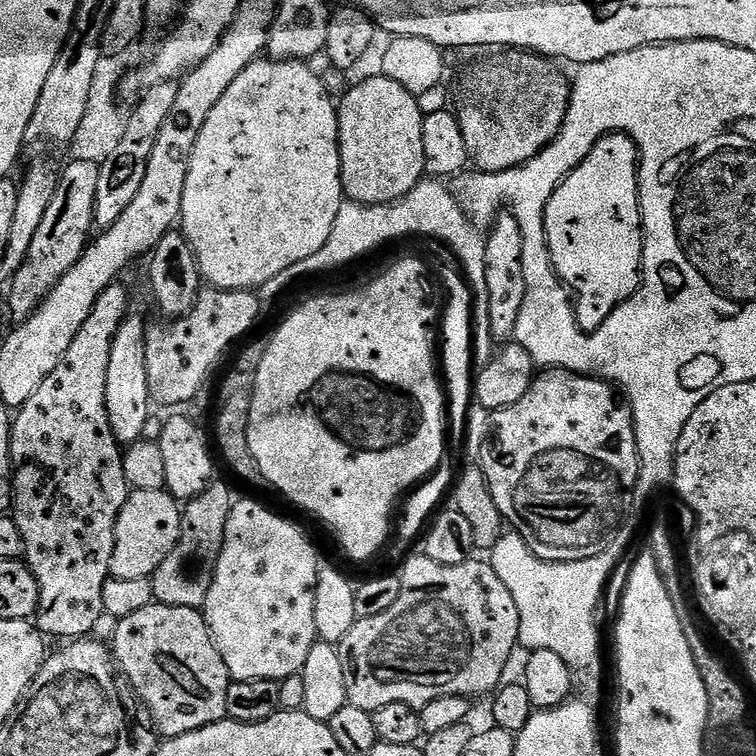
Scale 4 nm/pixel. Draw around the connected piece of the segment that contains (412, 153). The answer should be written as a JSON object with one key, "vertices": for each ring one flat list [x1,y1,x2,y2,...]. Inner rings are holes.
{"vertices":[[375,74,369,80,364,80,361,84,356,84,341,100,338,100,338,130,340,131,340,177,342,178,342,186,344,187,345,197,353,204,394,204,400,200,407,192,414,190,417,184,425,179,424,156,422,146,422,126,425,113,420,112,421,101,417,97,412,96,403,88,398,86,398,82,394,82,390,78,386,78,383,74]]}

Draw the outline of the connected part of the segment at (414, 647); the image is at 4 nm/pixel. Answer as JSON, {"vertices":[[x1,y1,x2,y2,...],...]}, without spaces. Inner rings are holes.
{"vertices":[[417,554,405,562,404,569,399,569,398,572,400,577,398,602,394,602,394,606,390,606,390,610,382,610,382,614,374,614,374,618,357,620,350,630,350,634,346,634,346,638,340,640,338,651,342,662,342,674,346,674,348,703,358,706,358,710,366,710,370,713,382,706,390,706,390,702,402,702,406,706,419,710,424,707,424,704,446,695,465,696,467,698,484,695,487,697,501,687,502,681,505,679,505,677,503,678,504,667,507,666,512,651,517,651,520,642,518,606,514,606,514,594,510,594,506,582,502,582,502,578,498,578,498,574,493,570,491,563,484,561,483,564,482,561,476,559,469,558,458,566,442,566,431,560,429,556]]}

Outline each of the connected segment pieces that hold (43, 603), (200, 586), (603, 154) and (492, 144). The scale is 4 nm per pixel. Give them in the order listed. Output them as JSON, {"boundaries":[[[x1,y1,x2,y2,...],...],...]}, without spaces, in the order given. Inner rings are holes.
{"boundaries":[[[113,282,96,299,82,330,70,342,70,350,62,354,58,366,50,370,50,378,30,394,12,421,12,506,10,515,22,534,23,559,38,582,38,606,34,623,45,637,61,636,61,641,93,635,99,620,105,619,102,586,112,571,112,554,116,523,122,506,126,506,130,489,124,473,124,457,110,430,104,405,106,366,110,362,110,346,128,308,128,296]],[[209,483,207,488,203,488,195,498,187,501,183,505,180,514,180,533,178,542,174,542,174,550,166,554,162,566,152,573,152,599,155,603,165,604,166,606,186,606,187,608,203,609,206,602,206,594,212,585,212,579,216,573,216,563,222,550,224,541,224,526,230,516,230,510,234,503,234,495,224,484]],[[609,132,551,195,544,211,544,229,553,268,574,297,576,321,583,332,593,332,622,302,640,289,644,266,644,227,640,224,640,152,624,132]],[[496,50,485,56,488,57,478,61,464,76,458,117,469,161,479,171,502,172,534,158,534,154,542,151,560,133,568,113,572,85,569,77,564,77,547,56,523,50]]]}

